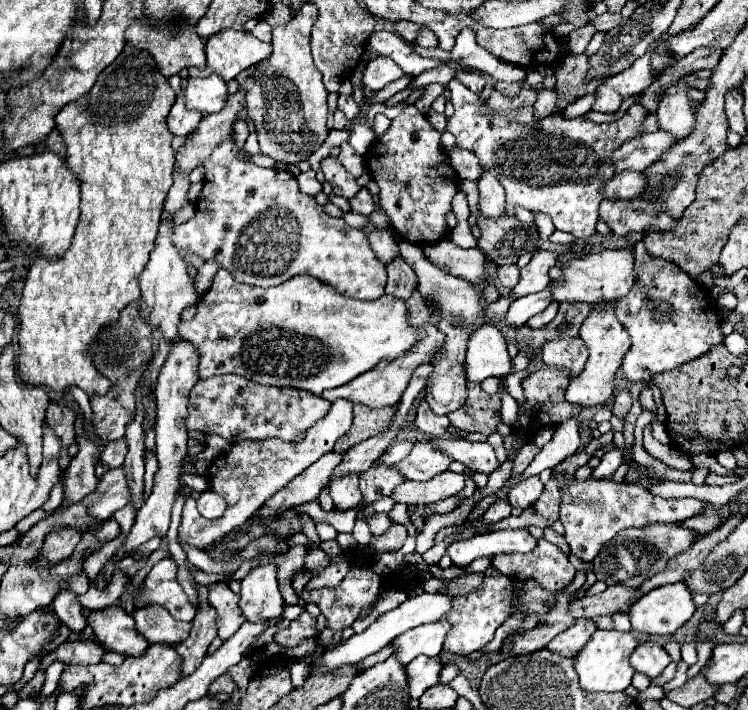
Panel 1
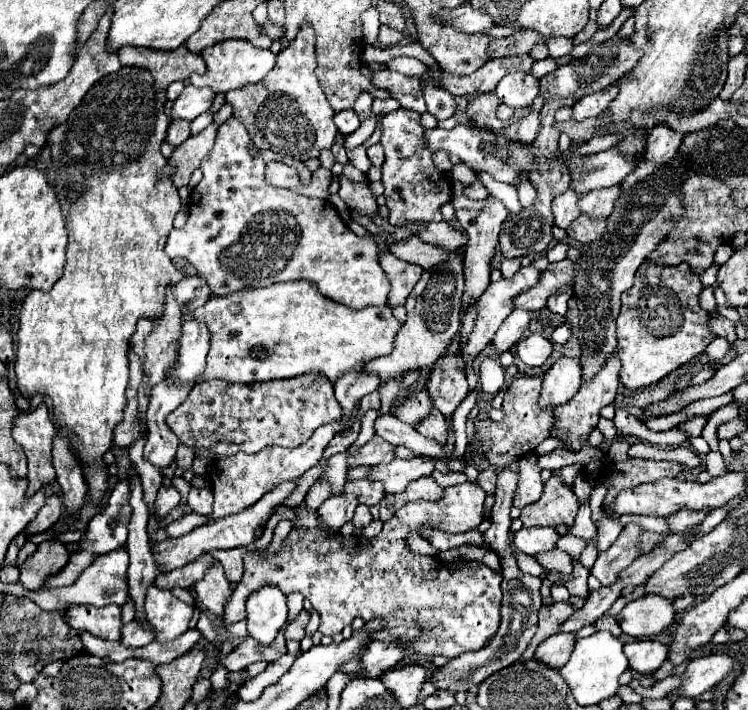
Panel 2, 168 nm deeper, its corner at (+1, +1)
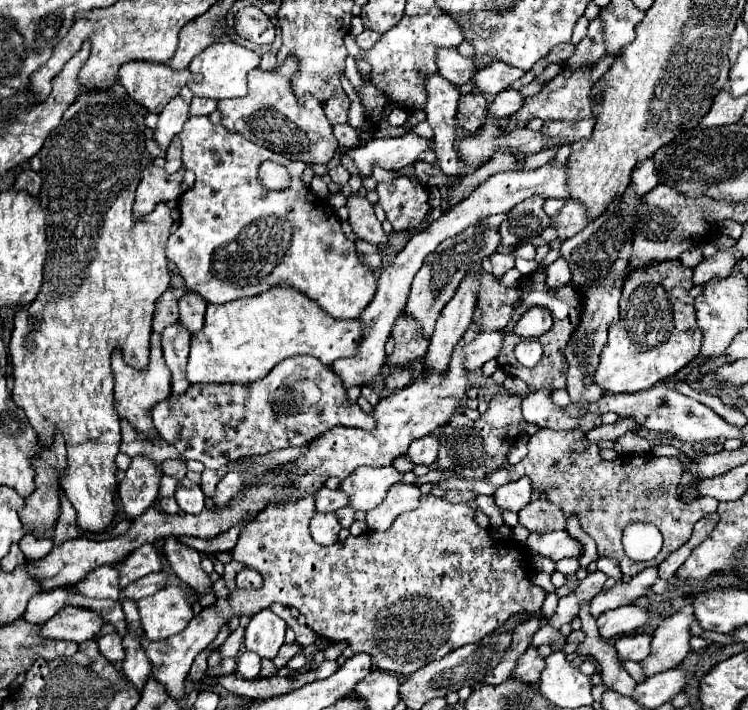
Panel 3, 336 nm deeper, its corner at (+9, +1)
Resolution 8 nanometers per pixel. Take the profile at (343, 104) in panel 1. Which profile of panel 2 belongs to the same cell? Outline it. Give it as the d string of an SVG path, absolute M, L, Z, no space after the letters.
M340 111L340 113L336 113L334 115L334 123L336 123L336 127L338 127L338 131L342 133L342 135L350 135L350 133L354 133L356 129L358 129L358 125L360 125L360 119L358 119L358 115L354 113L354 111Z

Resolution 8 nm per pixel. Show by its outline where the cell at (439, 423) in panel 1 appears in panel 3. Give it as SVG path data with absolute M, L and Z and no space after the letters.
M424 435L420 439L414 439L410 443L410 449L408 449L408 455L410 459L420 465L432 465L436 461L436 455L438 455L438 449L440 449L440 441L434 437L434 435Z

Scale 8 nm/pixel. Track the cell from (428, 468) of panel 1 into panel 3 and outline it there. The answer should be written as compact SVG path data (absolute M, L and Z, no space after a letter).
M358 467L354 469L342 483L340 489L350 495L350 505L354 509L370 511L378 503L382 503L390 491L390 487L402 481L402 471L388 467Z

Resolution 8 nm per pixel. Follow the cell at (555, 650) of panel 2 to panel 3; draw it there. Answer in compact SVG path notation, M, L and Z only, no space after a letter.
M530 647L518 661L518 667L514 669L514 677L522 679L526 683L536 683L540 679L540 673L544 667L546 667L546 659L542 655L538 655L536 647Z

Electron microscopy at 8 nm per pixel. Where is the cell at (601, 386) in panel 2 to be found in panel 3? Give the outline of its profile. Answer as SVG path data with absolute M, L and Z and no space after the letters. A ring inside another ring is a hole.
M580 427L570 431L538 429L528 439L528 455L518 465L510 465L508 469L512 473L512 481L524 475L530 477L532 487L540 487L550 503L560 507L566 517L576 513L580 517L582 529L596 541L598 555L616 559L624 577L634 577L648 565L660 565L672 551L690 539L692 527L698 519L718 509L718 501L710 497L696 497L692 501L678 497L678 477L684 475L684 469L676 457L620 455L616 461L606 461L598 455L596 445L586 451L572 449L572 443L580 443L584 437L586 433ZM654 487L662 487L666 495L658 499L646 499L646 491L652 491ZM640 521L656 525L664 535L662 551L646 563L636 563L626 557L620 541L624 527Z

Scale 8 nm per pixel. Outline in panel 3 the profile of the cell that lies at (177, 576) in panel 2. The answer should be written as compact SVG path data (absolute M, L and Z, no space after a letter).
M158 571L158 573L150 573L134 583L130 583L128 587L122 589L122 599L126 595L130 595L132 599L142 599L142 597L148 597L148 595L154 595L156 591L160 591L162 587L166 587L166 573L164 571Z

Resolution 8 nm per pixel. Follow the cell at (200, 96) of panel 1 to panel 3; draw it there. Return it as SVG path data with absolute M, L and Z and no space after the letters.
M180 95L172 97L168 101L168 105L162 109L158 127L154 133L154 139L162 149L168 149L170 139L182 131L186 119L188 119L188 113L190 113L190 105Z

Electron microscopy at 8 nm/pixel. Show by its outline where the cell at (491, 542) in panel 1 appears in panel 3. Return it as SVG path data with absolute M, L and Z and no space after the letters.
M550 531L550 533L530 533L526 539L526 549L532 555L542 555L552 561L560 561L566 557L582 555L582 547L576 539L568 535L568 531Z

